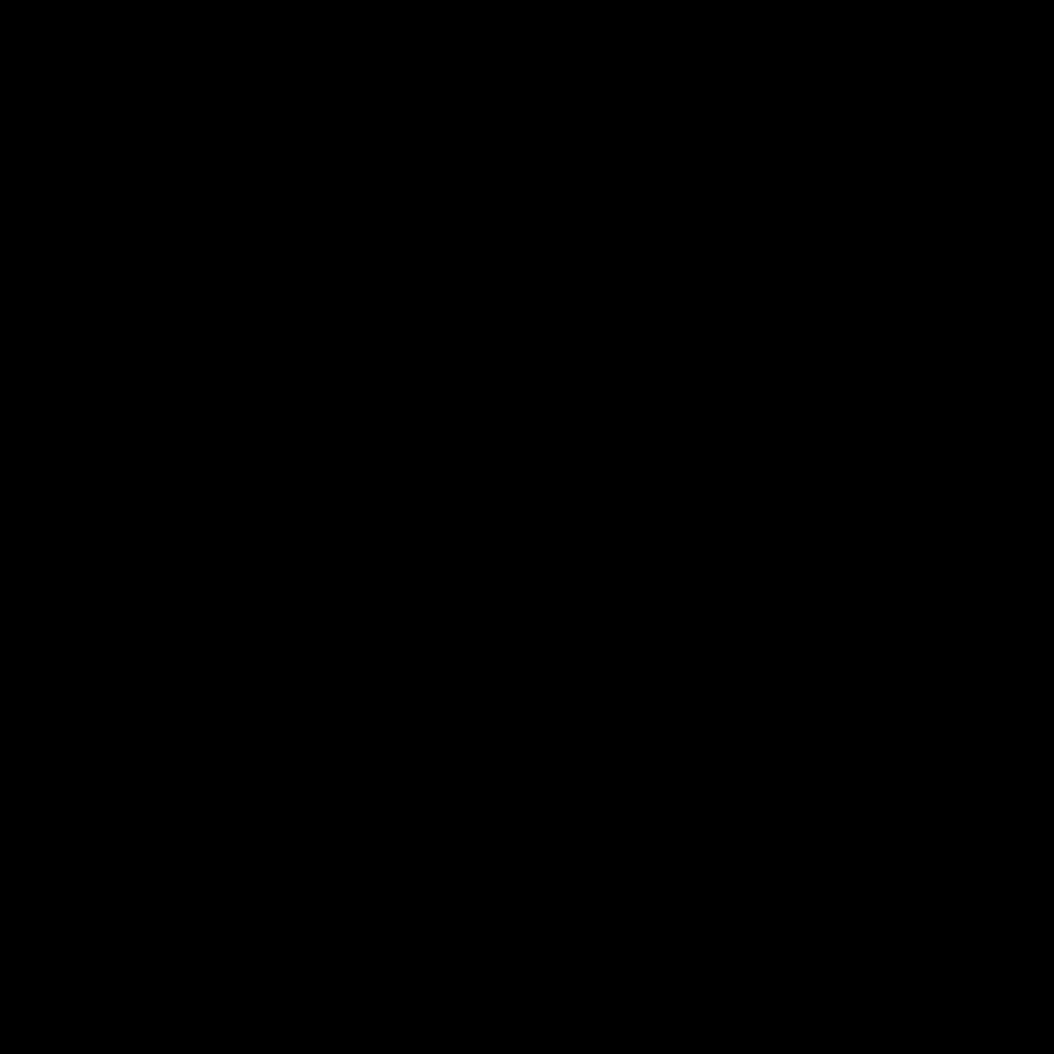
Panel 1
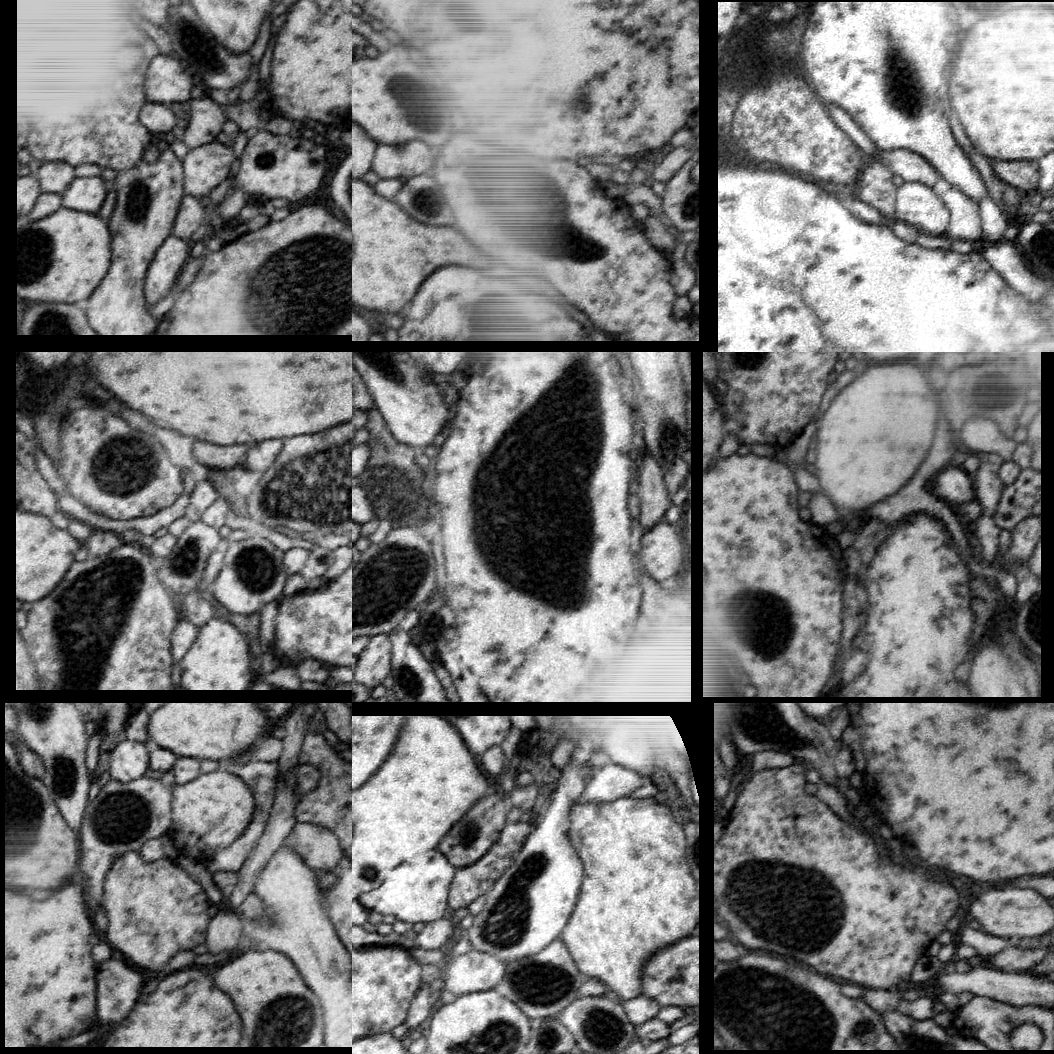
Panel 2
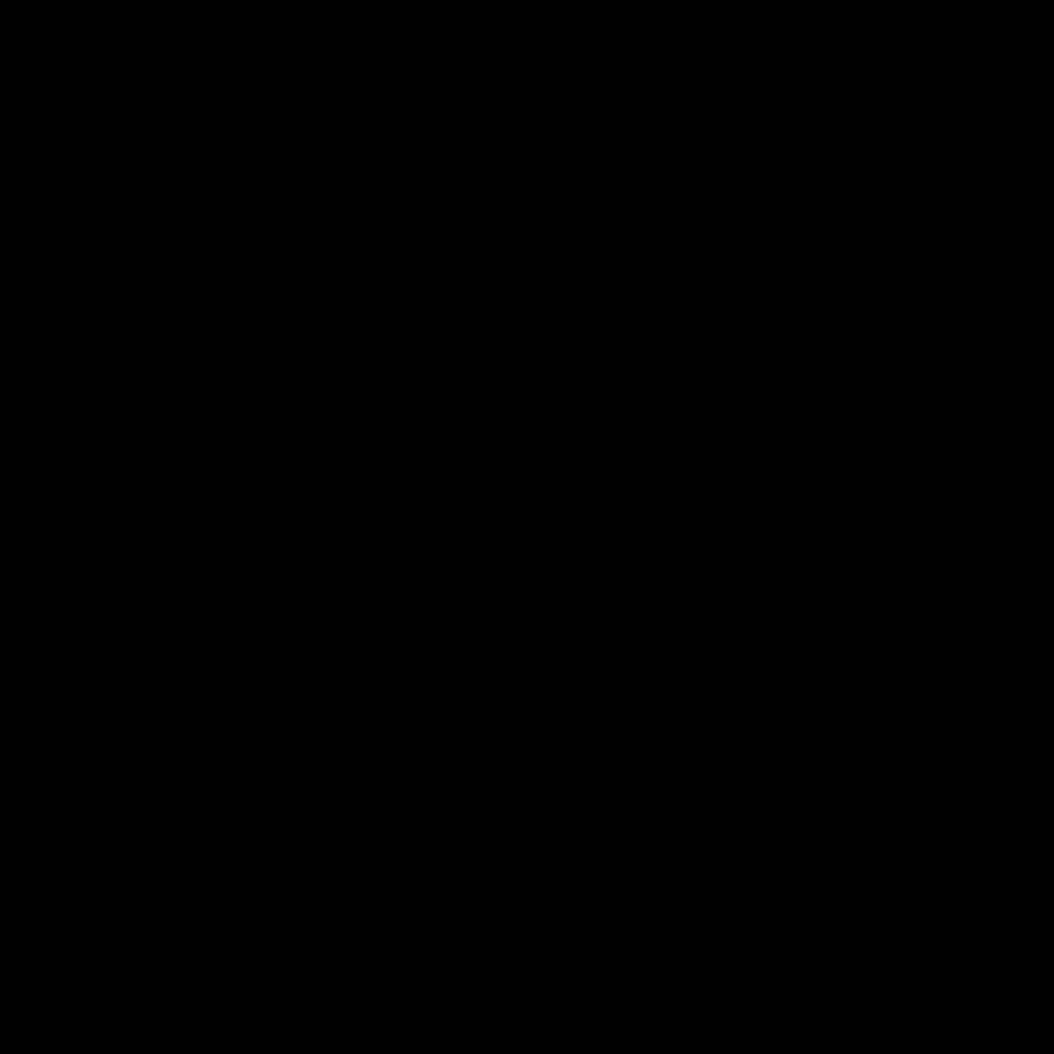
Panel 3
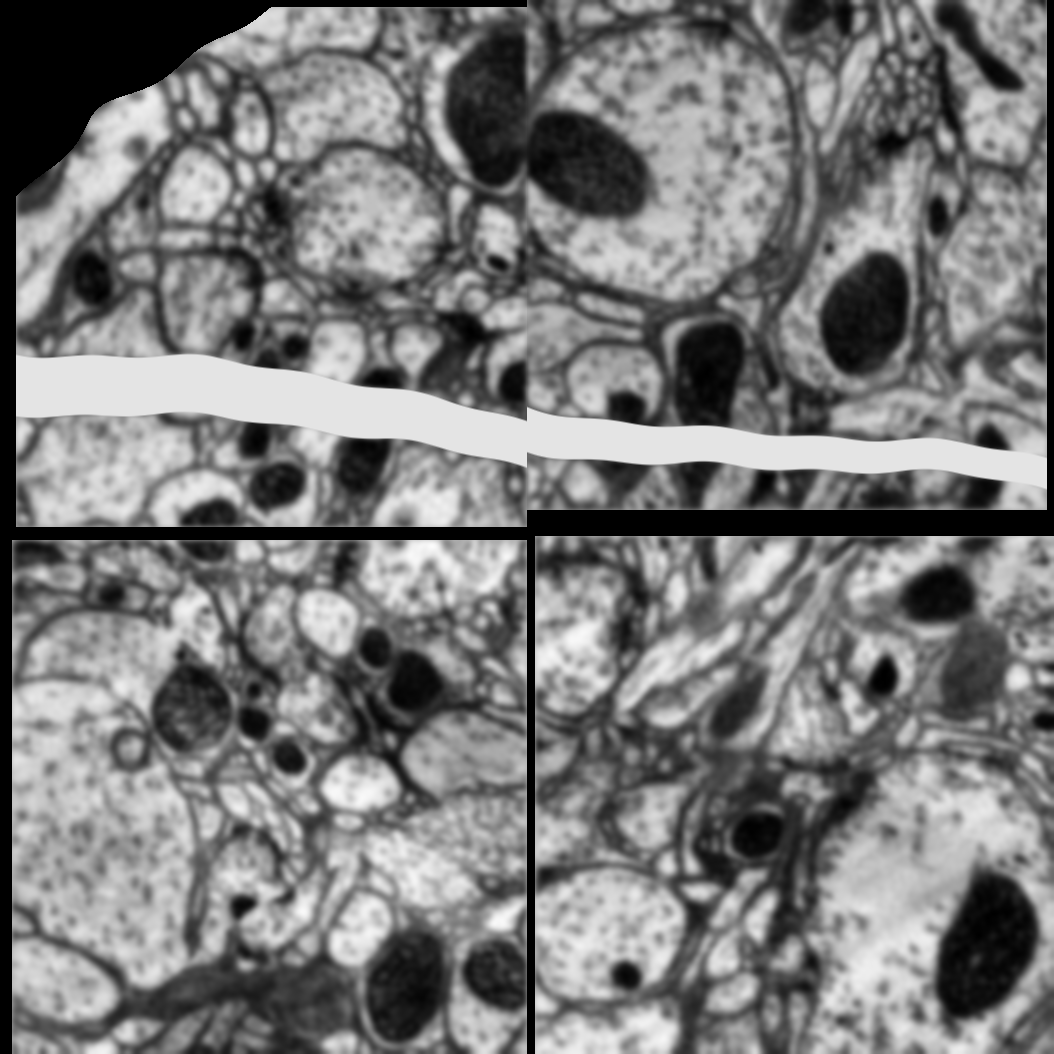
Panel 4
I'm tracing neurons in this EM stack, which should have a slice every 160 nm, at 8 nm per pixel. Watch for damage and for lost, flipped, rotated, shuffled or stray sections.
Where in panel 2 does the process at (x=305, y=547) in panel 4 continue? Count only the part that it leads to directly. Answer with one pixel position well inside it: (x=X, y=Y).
(x=151, y=4)

